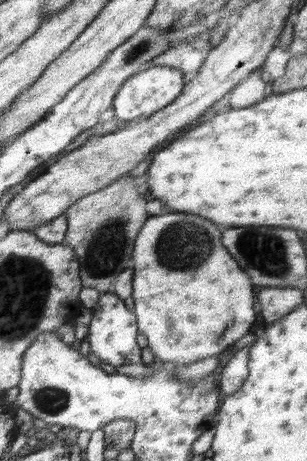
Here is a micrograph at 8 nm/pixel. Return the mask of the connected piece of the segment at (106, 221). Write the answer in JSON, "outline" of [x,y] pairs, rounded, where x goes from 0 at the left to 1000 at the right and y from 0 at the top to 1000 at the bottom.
{"outline":[[[397,382],[368,399],[319,412],[309,419],[270,427],[248,436],[208,469],[221,473],[221,501],[208,514],[208,529],[251,540],[251,557],[264,557],[264,575],[277,575],[277,592],[261,592],[261,601],[277,601],[277,623],[306,623],[326,636],[365,631],[365,620],[378,605],[407,584],[407,570],[427,562],[433,549],[433,527],[446,505],[479,484],[479,458],[472,458],[472,434],[459,436],[459,423],[440,406],[440,386]]]}

